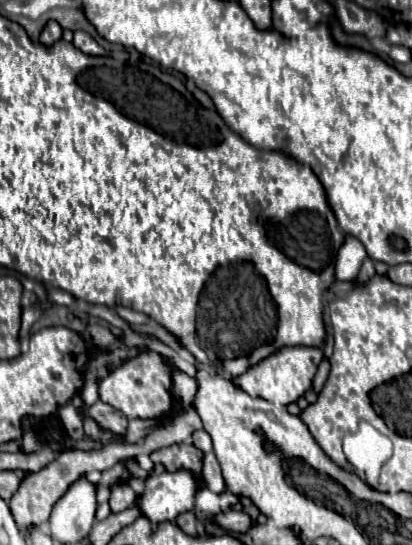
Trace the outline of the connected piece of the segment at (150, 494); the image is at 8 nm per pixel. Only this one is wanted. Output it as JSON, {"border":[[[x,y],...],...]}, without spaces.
{"border":[[[190,470],[152,474],[144,484],[144,494],[138,506],[144,516],[154,524],[174,522],[180,512],[192,510],[196,494],[200,490],[200,478]]]}

